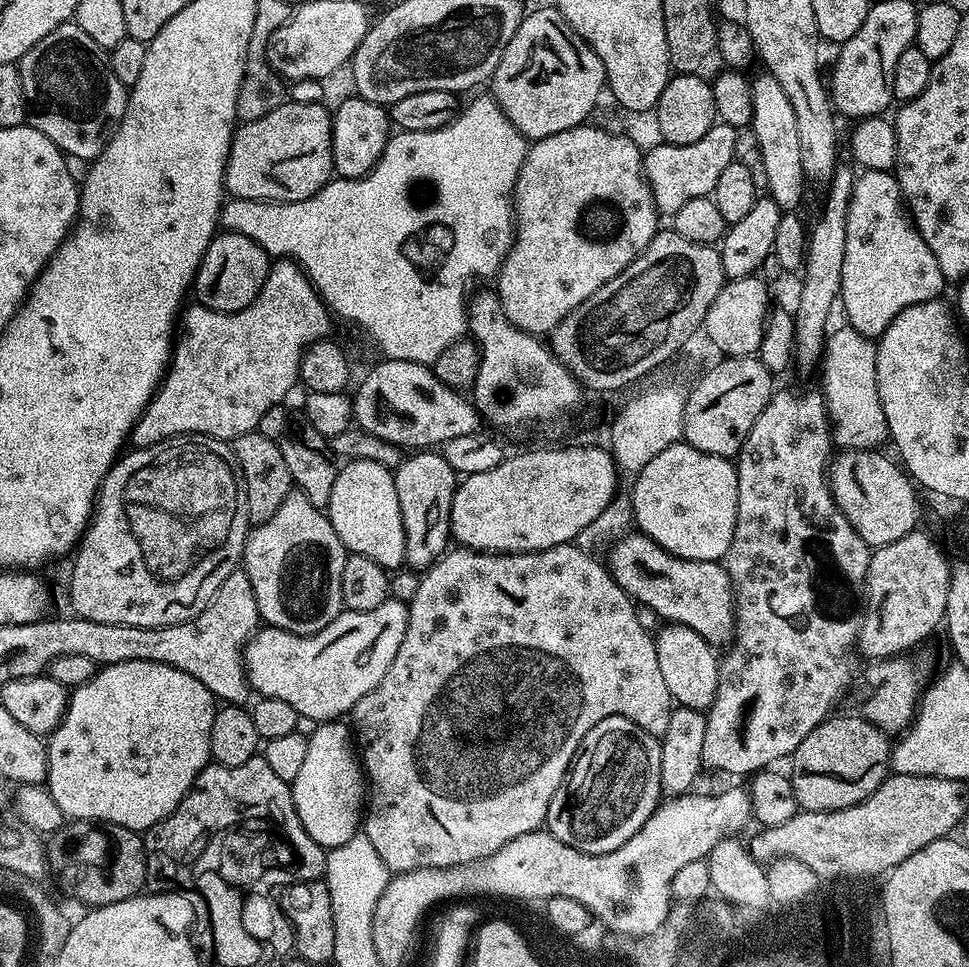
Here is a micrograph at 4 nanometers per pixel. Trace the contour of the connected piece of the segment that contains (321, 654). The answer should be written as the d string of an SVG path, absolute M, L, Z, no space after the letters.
M389 598L374 610L342 611L338 618L334 618L334 622L330 622L330 626L322 626L322 630L309 636L261 626L244 647L244 669L248 672L251 691L260 696L277 696L282 698L282 702L290 702L300 716L321 722L339 721L343 712L344 715L351 713L352 707L363 696L370 694L378 682L382 682L386 670L390 670L390 662L394 662L394 654L398 654L398 646L402 646L402 638L406 638L407 625L408 604Z

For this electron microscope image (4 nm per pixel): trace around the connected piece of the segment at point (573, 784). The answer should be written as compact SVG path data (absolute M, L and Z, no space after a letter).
M621 716L602 718L586 738L582 738L580 750L576 753L564 783L550 798L550 810L546 821L547 831L552 833L558 842L574 846L574 850L586 854L606 854L618 850L647 822L656 811L662 800L660 789L660 745L661 741L642 730L634 722Z

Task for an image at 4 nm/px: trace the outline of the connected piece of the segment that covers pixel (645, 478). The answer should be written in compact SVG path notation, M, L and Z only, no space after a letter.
M677 442L666 446L666 450L658 454L658 458L650 458L647 466L641 467L635 476L636 485L632 488L630 499L634 524L639 531L683 560L720 562L727 557L738 514L738 474L735 463L729 457L706 454L694 446Z

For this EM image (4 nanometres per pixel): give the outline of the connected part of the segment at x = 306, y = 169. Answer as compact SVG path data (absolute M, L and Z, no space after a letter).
M285 102L279 104L273 112L258 118L249 124L241 123L232 133L232 145L228 151L228 161L224 167L224 187L229 197L238 200L263 200L265 202L298 202L314 196L318 190L322 190L329 180L333 179L334 169L332 167L332 112L324 109L323 103L307 104L297 102Z

